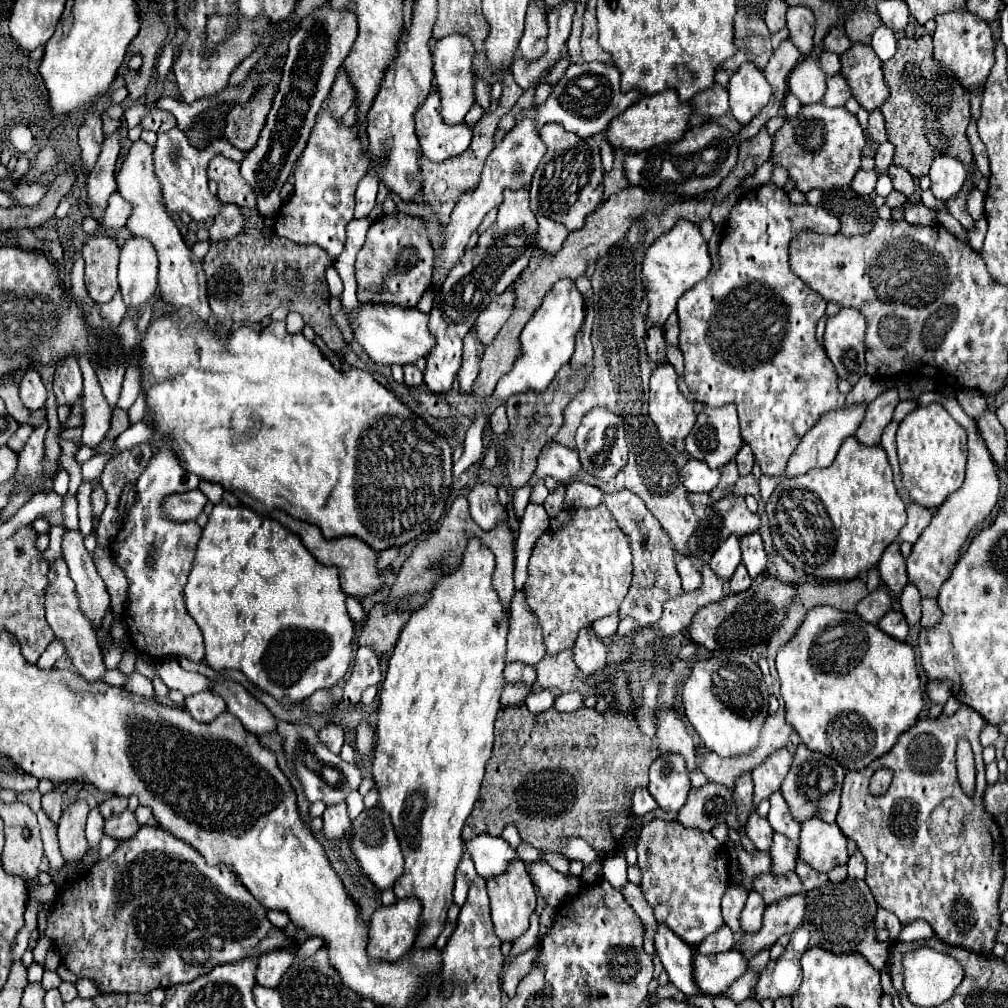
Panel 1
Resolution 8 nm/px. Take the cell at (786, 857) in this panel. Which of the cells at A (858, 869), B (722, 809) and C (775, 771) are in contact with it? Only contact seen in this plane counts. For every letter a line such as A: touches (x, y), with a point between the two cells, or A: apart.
A: apart
B: apart
C: apart

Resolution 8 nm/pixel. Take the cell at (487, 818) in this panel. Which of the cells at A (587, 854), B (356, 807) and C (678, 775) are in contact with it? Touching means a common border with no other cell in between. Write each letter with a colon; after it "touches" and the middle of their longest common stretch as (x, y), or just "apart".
A: touches (581, 839)
B: apart
C: touches (648, 771)

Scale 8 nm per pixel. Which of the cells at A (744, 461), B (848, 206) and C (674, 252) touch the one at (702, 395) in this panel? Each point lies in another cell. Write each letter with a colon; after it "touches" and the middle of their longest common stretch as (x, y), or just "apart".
A: touches (751, 450)
B: touches (833, 215)
C: touches (690, 289)

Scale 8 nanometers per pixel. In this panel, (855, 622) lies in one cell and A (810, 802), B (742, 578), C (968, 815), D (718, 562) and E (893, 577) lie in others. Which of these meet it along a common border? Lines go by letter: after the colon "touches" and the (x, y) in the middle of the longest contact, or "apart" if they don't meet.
A: touches (824, 754)
B: apart
C: touches (884, 753)
D: apart
E: apart

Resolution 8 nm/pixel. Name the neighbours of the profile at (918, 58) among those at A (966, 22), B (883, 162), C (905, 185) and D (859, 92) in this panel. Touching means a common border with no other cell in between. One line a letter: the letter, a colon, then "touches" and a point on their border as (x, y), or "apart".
A: touches (932, 55)
B: touches (894, 150)
C: touches (906, 170)
D: touches (886, 84)

